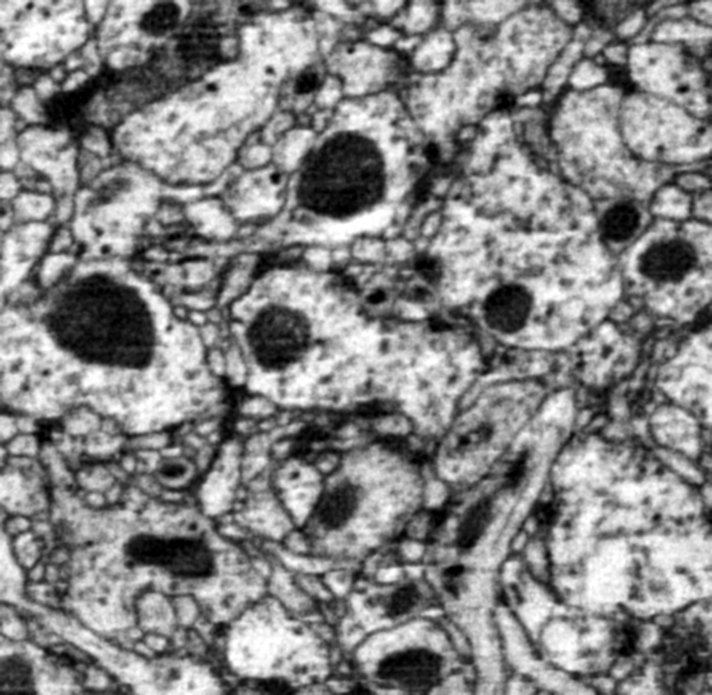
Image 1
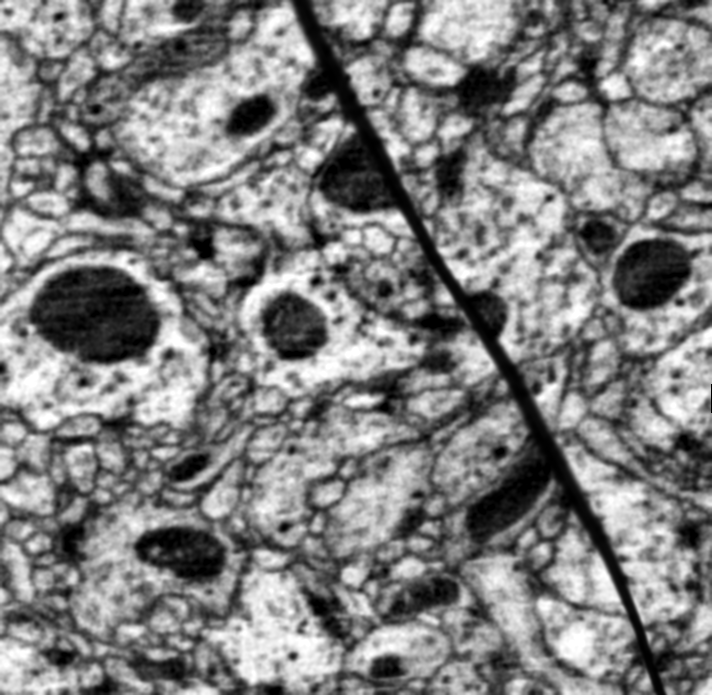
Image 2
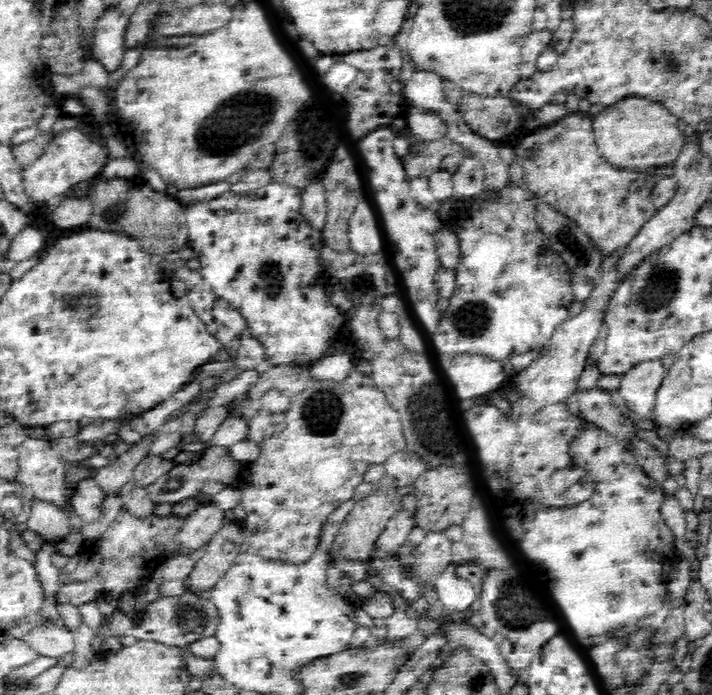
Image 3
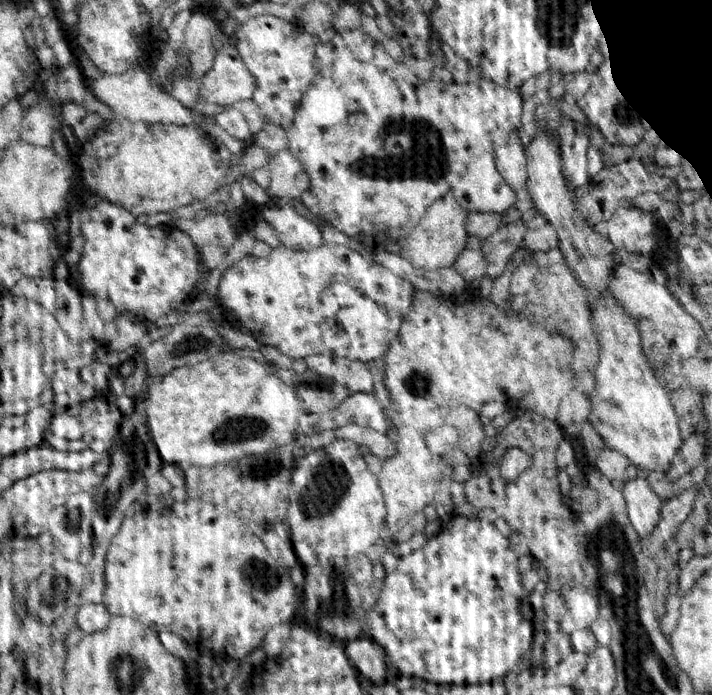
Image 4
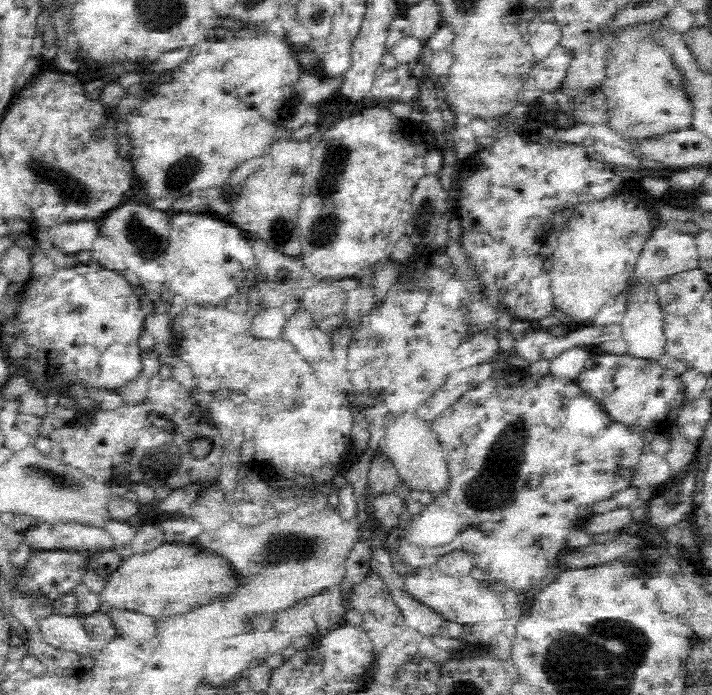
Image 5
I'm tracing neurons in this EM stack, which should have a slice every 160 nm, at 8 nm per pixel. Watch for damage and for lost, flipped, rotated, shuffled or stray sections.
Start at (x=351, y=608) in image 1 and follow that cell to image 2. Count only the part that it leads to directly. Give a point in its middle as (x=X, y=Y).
(x=400, y=602)

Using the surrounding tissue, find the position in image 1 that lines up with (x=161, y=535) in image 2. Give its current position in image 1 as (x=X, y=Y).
(x=155, y=538)

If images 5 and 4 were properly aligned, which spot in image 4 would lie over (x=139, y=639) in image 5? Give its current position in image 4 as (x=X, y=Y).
(x=711, y=427)

